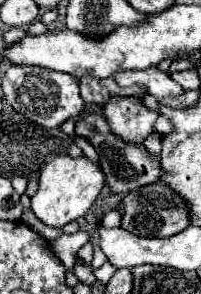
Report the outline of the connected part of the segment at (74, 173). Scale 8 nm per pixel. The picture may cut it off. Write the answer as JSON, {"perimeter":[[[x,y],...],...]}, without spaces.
{"perimeter":[[[60,155],[52,159],[42,171],[38,179],[38,191],[32,195],[32,211],[34,215],[48,227],[64,227],[86,215],[86,211],[96,201],[98,193],[104,185],[104,173],[96,163],[86,157],[70,157]]]}

